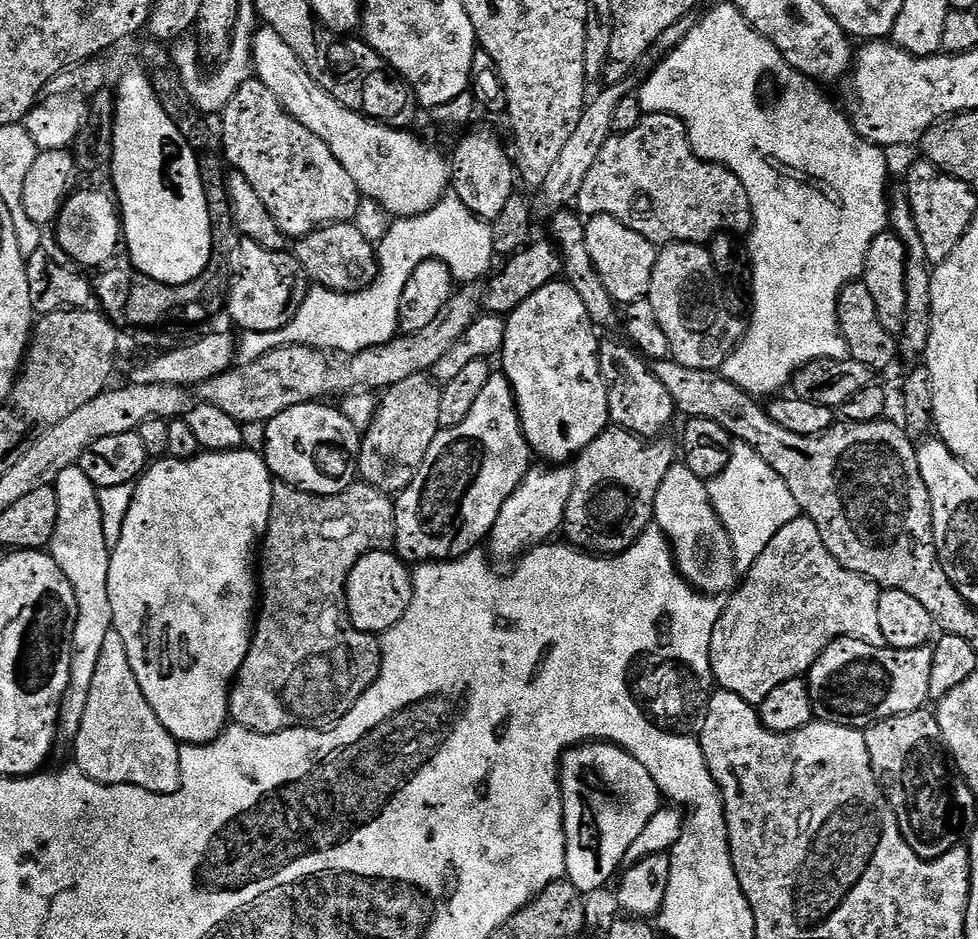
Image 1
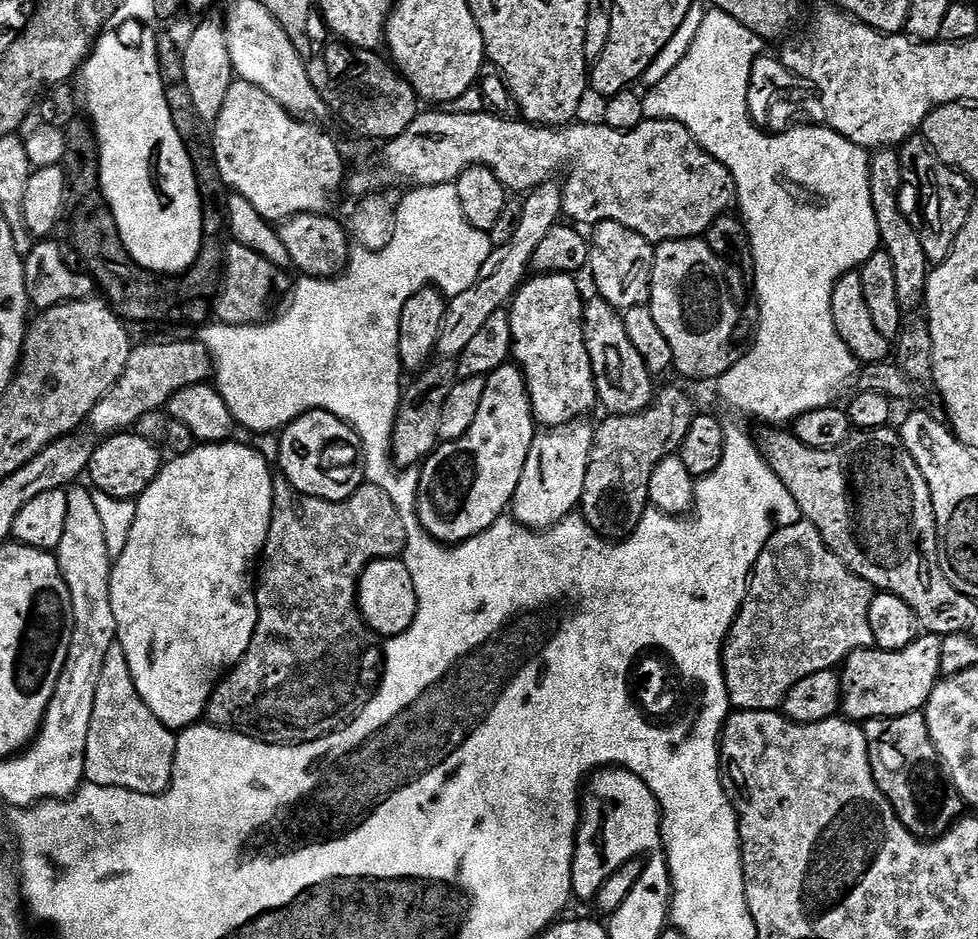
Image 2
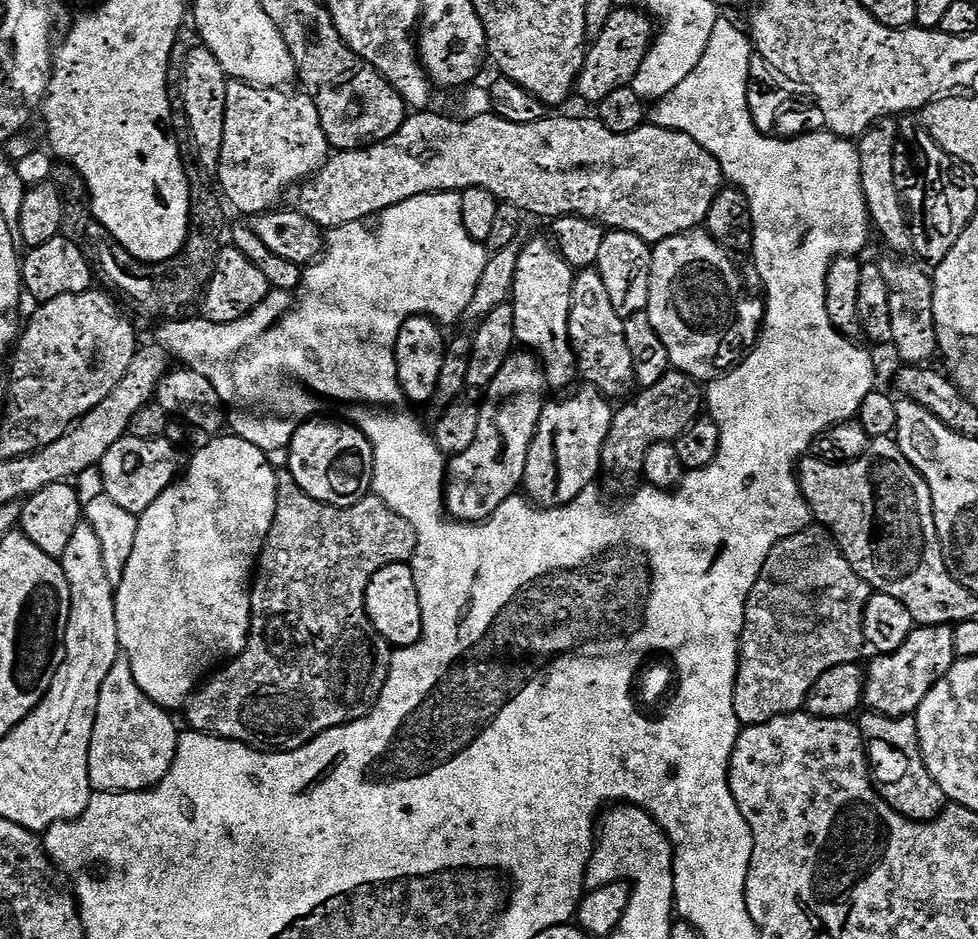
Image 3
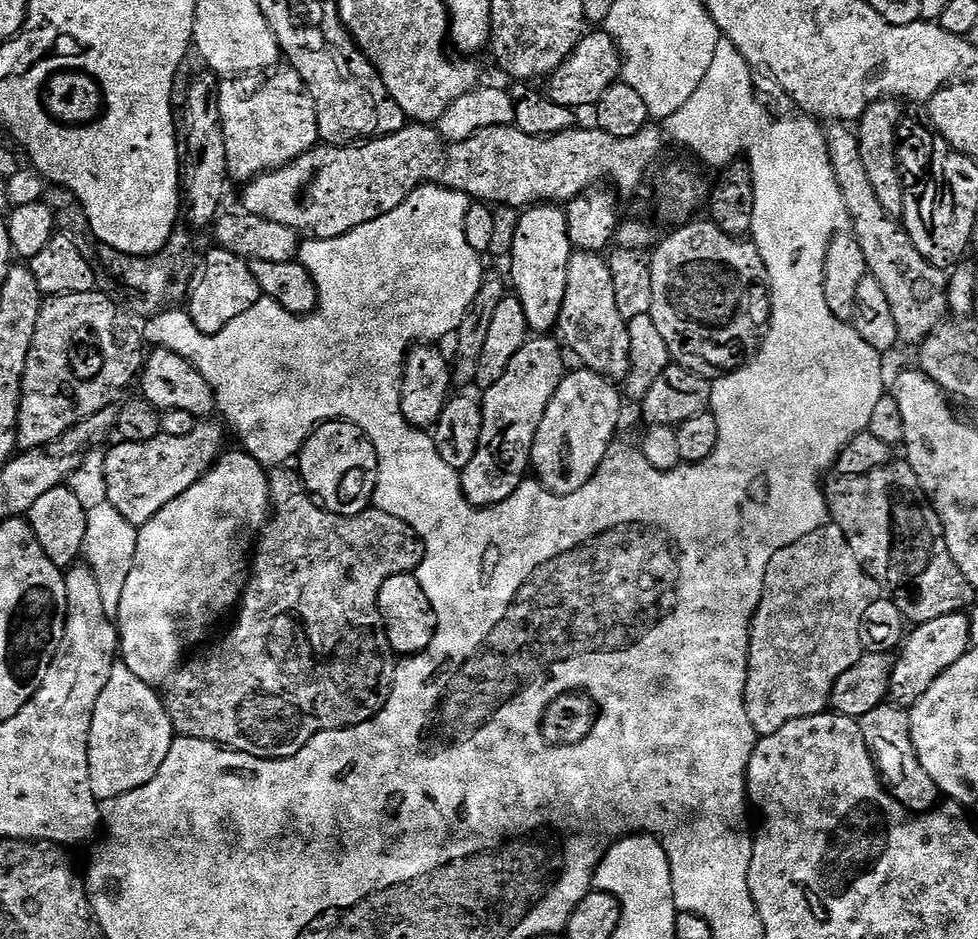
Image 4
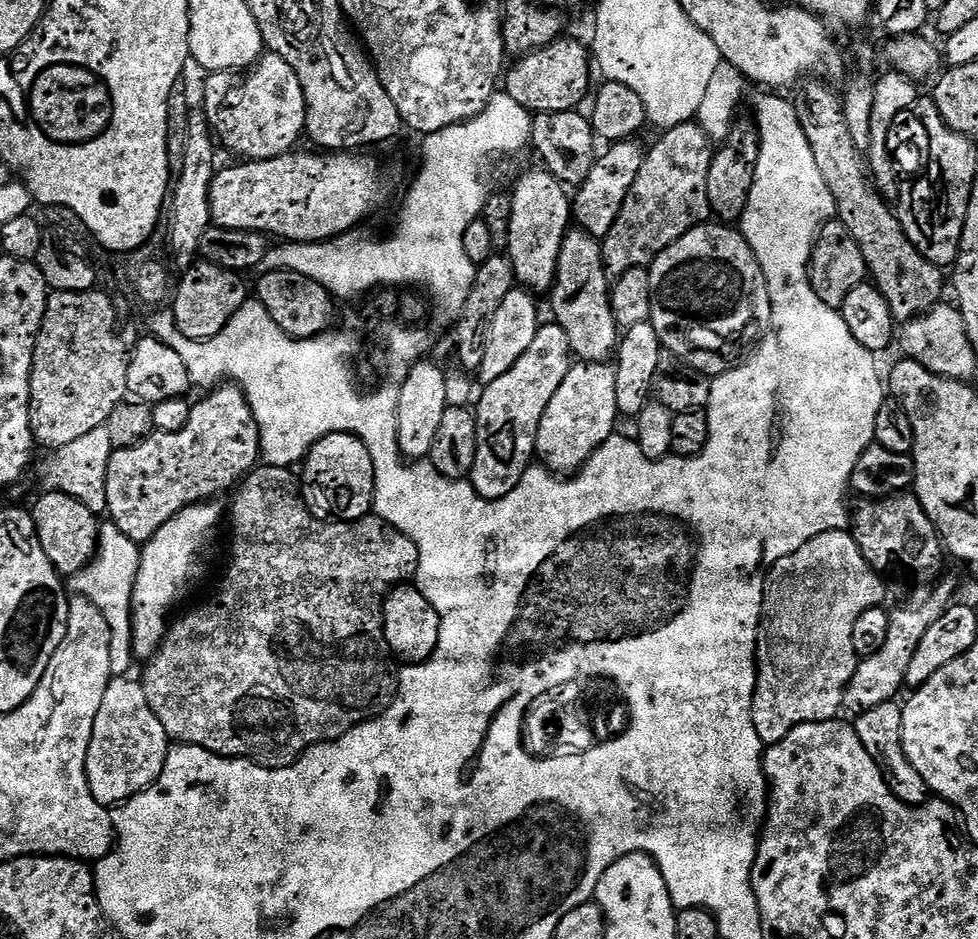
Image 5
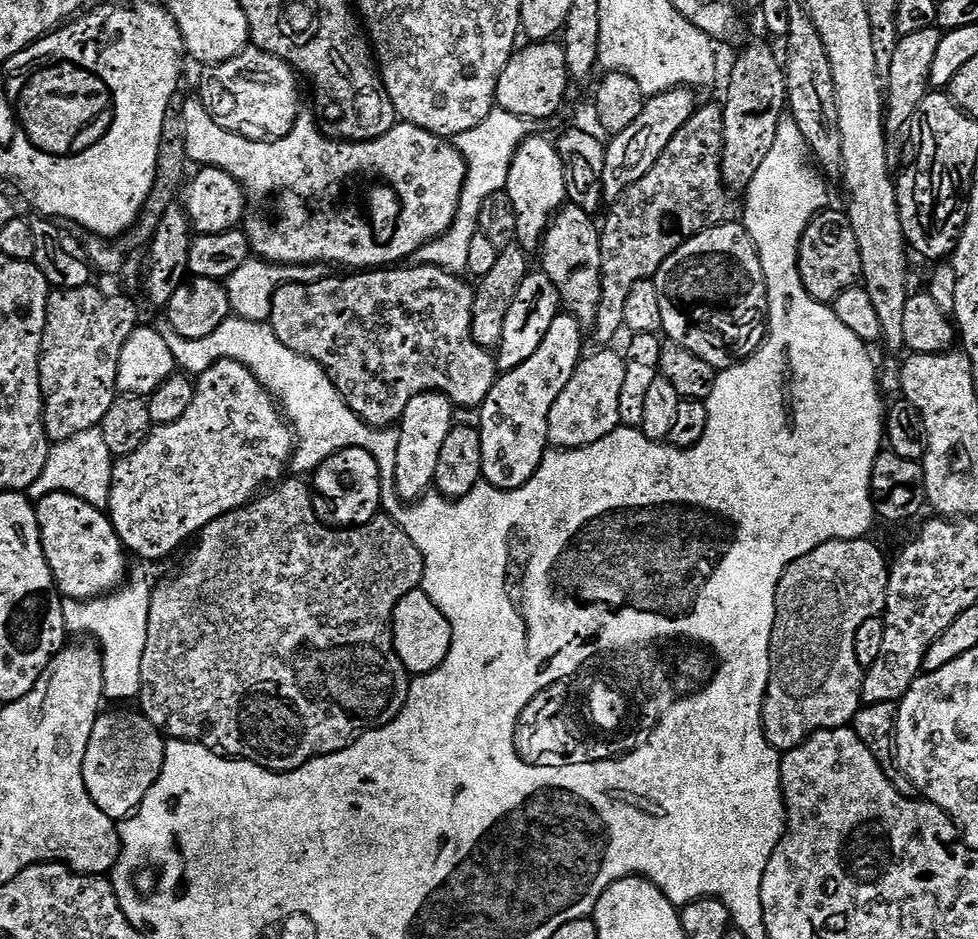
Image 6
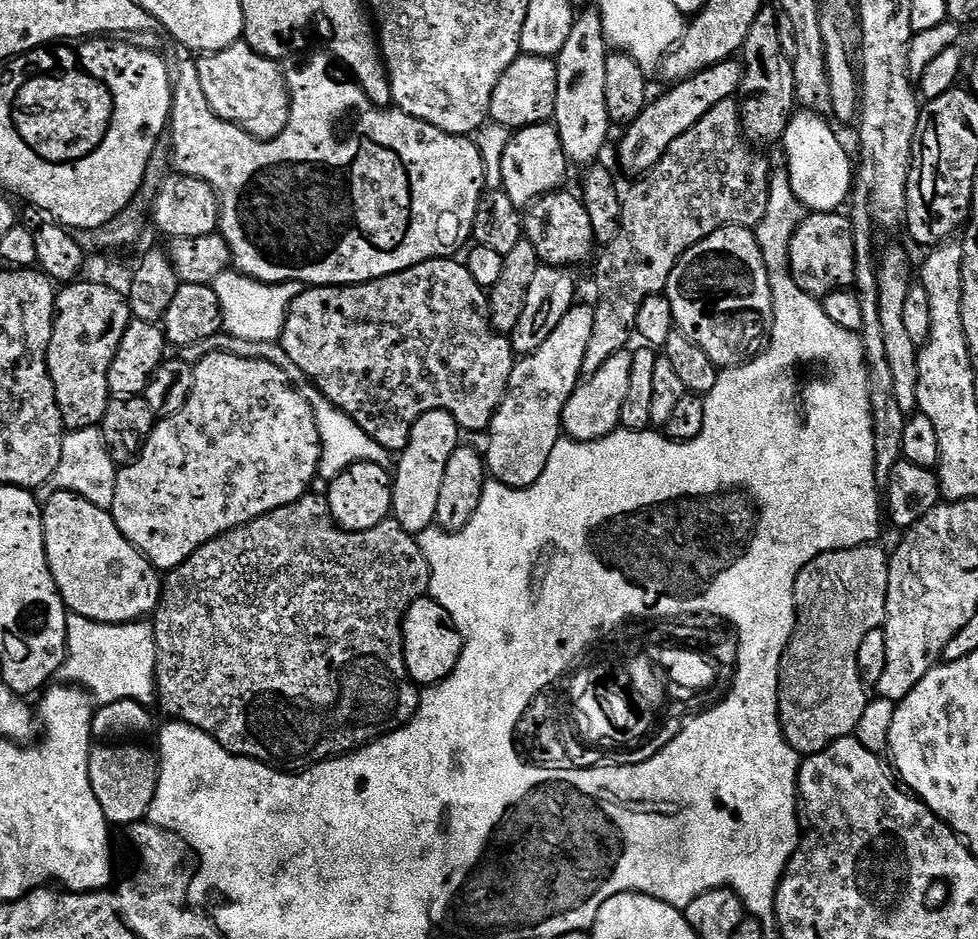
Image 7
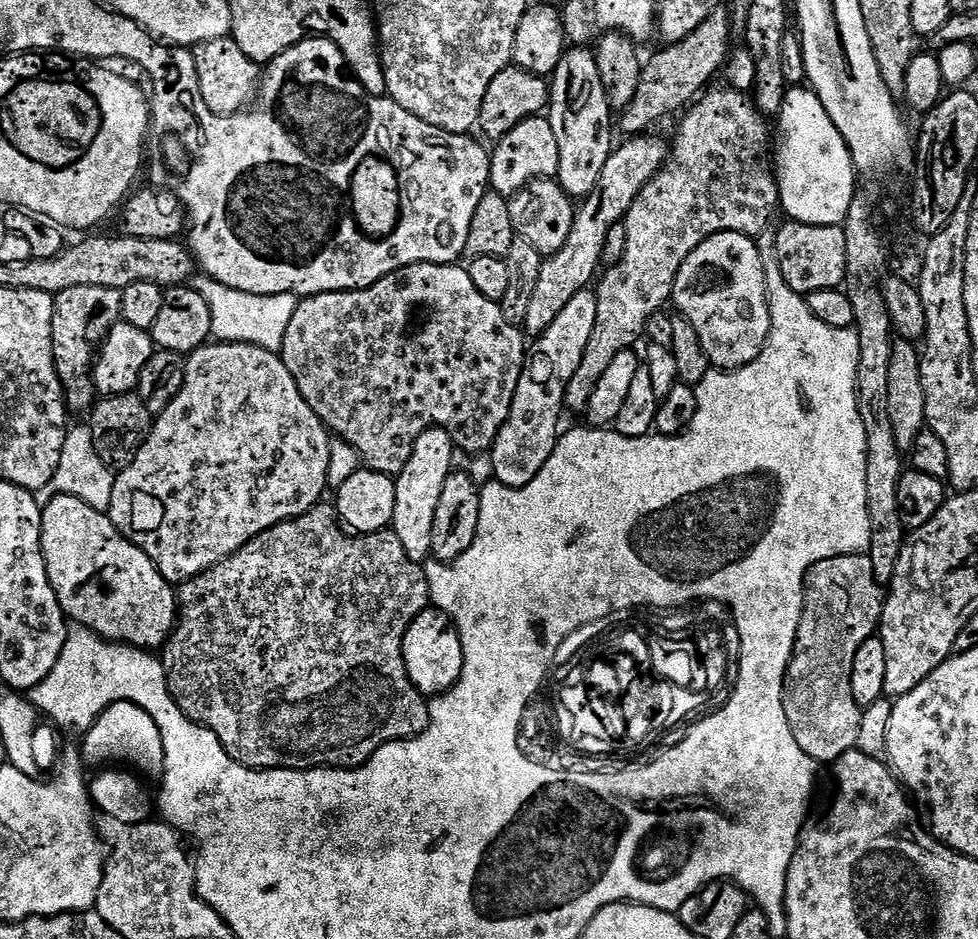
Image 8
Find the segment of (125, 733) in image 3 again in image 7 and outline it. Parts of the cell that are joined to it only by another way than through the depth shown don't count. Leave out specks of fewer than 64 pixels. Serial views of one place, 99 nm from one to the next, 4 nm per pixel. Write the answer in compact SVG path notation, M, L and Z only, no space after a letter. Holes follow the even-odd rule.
M104 742L93 747L90 754L90 786L98 806L106 814L109 825L131 826L147 817L154 802L154 794L160 777L160 766L155 751L147 752L136 742Z

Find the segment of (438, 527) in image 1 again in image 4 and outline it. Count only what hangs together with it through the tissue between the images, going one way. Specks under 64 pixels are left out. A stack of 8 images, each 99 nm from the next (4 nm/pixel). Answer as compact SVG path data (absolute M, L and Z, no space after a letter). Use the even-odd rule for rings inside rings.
M548 334L529 338L522 350L510 358L506 374L483 393L482 438L474 458L470 458L470 466L460 472L460 488L475 508L493 508L501 504L526 479L542 414L546 414L550 398L554 398L566 375L561 341L552 338Z

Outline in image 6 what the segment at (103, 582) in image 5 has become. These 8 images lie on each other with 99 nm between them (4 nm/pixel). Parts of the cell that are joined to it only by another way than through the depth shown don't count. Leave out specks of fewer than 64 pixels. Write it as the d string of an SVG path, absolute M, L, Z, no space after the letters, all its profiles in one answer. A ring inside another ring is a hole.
M133 567L123 587L107 596L94 600L64 600L65 629L69 633L85 632L88 635L85 637L95 641L102 652L105 697L112 698L115 692L135 693L139 689L153 587L153 581L148 581L147 570Z

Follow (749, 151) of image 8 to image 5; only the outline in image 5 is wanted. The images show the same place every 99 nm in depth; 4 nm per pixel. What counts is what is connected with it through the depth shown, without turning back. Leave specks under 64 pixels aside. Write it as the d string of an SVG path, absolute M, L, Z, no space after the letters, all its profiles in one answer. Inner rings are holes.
M696 122L674 126L661 136L661 140L653 148L651 146L647 149L644 165L634 184L630 186L621 213L618 214L610 232L602 239L604 266L616 278L632 268L648 268L652 261L658 258L658 254L662 254L662 250L678 242L678 238L682 238L682 234L686 234L690 229L709 223L712 216L706 180L710 178L710 166L714 155L713 137Z

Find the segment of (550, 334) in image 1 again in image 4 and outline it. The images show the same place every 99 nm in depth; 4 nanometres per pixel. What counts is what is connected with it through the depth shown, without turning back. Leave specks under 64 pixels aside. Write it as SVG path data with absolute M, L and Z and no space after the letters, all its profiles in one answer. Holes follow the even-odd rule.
M552 202L534 204L520 212L518 234L514 234L511 291L526 310L526 322L536 334L548 334L559 325L562 302L566 298L566 274L574 249L567 234L567 214Z

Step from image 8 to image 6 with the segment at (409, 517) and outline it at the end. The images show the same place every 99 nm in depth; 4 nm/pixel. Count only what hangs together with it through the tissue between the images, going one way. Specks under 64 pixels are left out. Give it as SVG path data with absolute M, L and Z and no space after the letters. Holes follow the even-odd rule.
M423 392L418 394L418 398L410 398L410 406L406 406L398 425L400 437L396 451L396 494L401 500L415 502L421 496L429 495L435 485L438 457L442 455L446 434L450 434L454 426L452 411L452 401L442 392Z

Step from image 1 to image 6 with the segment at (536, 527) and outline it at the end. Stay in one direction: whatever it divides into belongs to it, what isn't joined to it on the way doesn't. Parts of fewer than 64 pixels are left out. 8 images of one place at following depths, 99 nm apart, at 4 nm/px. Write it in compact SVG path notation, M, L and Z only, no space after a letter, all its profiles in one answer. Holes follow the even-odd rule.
M596 351L600 352L581 359L570 382L566 382L566 390L562 390L562 394L558 394L558 402L550 406L548 442L553 449L589 448L615 428L621 427L618 398L622 398L622 381L626 379L624 358L619 351Z

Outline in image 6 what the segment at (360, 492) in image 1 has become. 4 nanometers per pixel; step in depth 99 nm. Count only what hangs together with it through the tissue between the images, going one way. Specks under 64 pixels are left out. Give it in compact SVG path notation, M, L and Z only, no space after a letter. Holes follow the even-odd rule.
M281 479L241 508L222 514L222 518L207 524L198 533L196 549L177 570L176 576L153 587L138 689L139 711L162 734L167 733L173 740L190 740L194 744L201 744L225 758L249 760L271 772L293 772L315 756L334 754L349 748L360 733L369 732L371 728L385 728L394 722L394 718L398 718L408 697L410 674L394 650L392 615L394 606L398 606L406 594L417 591L424 583L422 554L395 520L380 514L368 524L357 524L350 528L329 526L318 518L311 487L305 481L304 484L300 481L303 479L288 479Z

